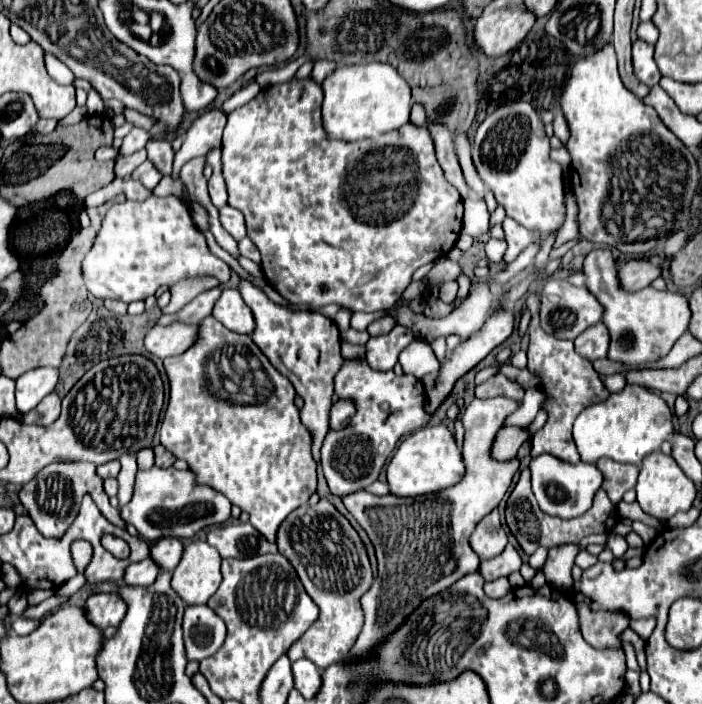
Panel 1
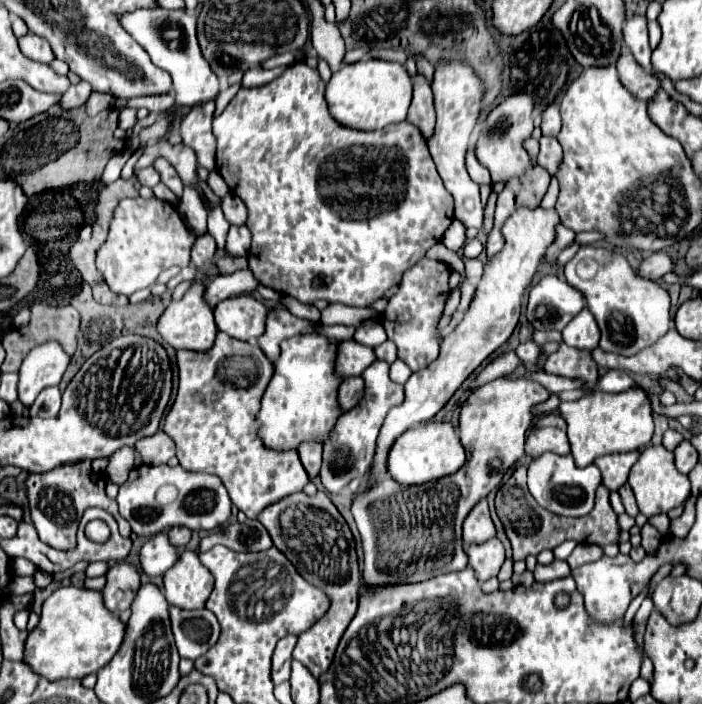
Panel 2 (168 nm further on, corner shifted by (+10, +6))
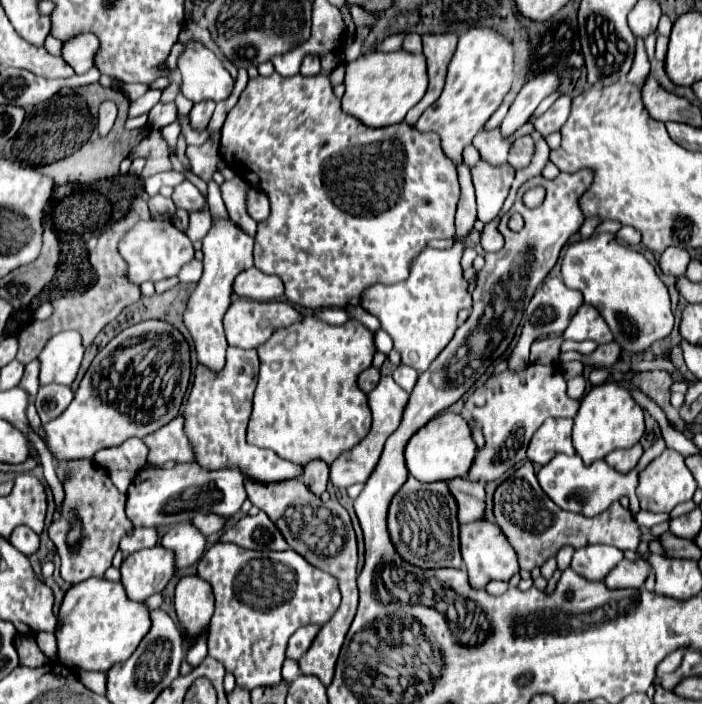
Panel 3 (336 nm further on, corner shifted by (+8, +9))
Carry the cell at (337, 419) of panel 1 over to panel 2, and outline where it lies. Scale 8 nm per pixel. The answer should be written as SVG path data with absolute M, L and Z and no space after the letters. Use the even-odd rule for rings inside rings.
M348 377L342 381L338 389L338 405L342 407L342 411L350 411L360 401L362 395L364 395L362 377Z

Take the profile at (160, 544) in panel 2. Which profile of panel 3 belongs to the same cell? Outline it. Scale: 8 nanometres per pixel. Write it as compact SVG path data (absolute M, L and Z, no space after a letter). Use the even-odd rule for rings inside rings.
M184 522L184 524L176 524L176 530L172 528L168 534L164 534L160 544L176 552L178 568L188 568L196 564L204 554L206 536L192 522Z

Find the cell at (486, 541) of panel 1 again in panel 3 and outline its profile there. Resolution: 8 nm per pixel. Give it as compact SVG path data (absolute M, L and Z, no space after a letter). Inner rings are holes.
M452 478L448 480L448 490L458 502L458 522L468 524L474 520L484 518L486 494L484 484L466 480L466 478Z

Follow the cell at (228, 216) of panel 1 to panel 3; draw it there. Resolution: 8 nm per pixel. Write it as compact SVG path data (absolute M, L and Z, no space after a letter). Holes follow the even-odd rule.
M250 188L248 192L248 212L254 220L262 222L264 218L270 216L270 200L268 194L258 190L258 188Z

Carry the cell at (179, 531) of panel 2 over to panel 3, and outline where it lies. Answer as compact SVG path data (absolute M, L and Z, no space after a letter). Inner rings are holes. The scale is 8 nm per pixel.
M200 514L200 516L196 516L192 522L196 522L196 526L198 526L200 530L204 530L206 536L208 536L208 534L220 532L220 530L224 528L224 524L228 522L228 518L218 516L218 514Z

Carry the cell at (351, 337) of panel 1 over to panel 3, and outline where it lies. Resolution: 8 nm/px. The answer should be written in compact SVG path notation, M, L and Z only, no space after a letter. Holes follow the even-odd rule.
M238 298L232 302L224 316L224 330L230 346L236 348L258 348L264 344L276 328L284 328L286 324L294 324L294 320L300 320L302 316L282 300L272 300L272 302L256 302L256 300L244 300Z

